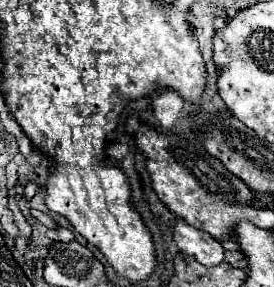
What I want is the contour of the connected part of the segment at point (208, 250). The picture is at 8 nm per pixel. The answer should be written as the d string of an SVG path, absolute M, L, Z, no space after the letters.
M177 220L169 226L177 248L189 256L193 256L203 266L217 266L223 262L223 248L221 244L209 236L207 232L189 226L185 220Z

